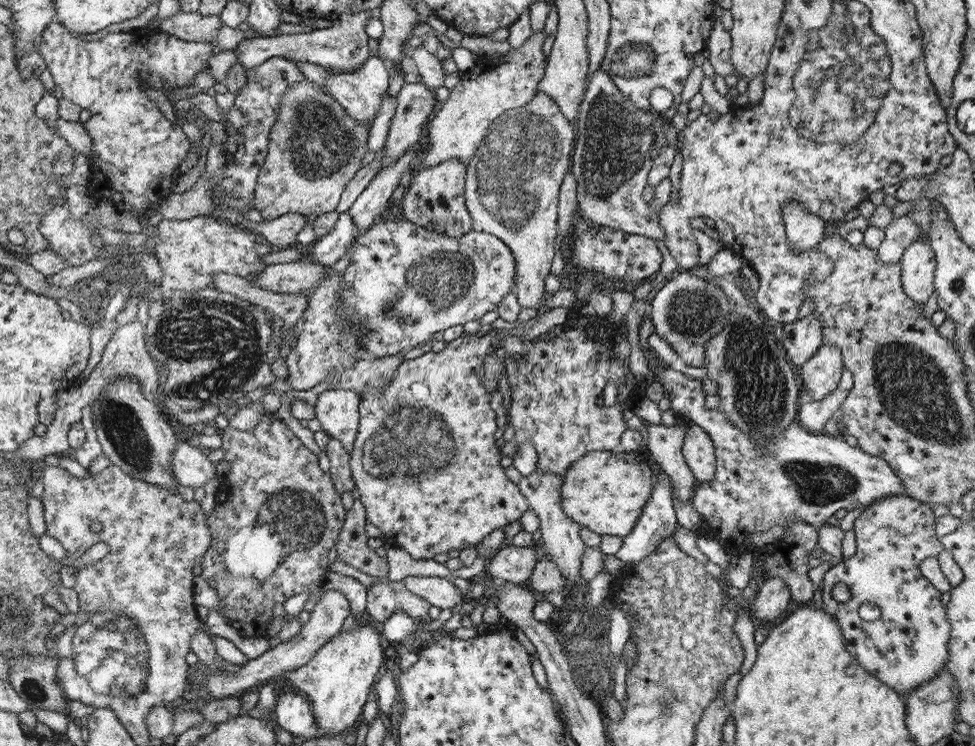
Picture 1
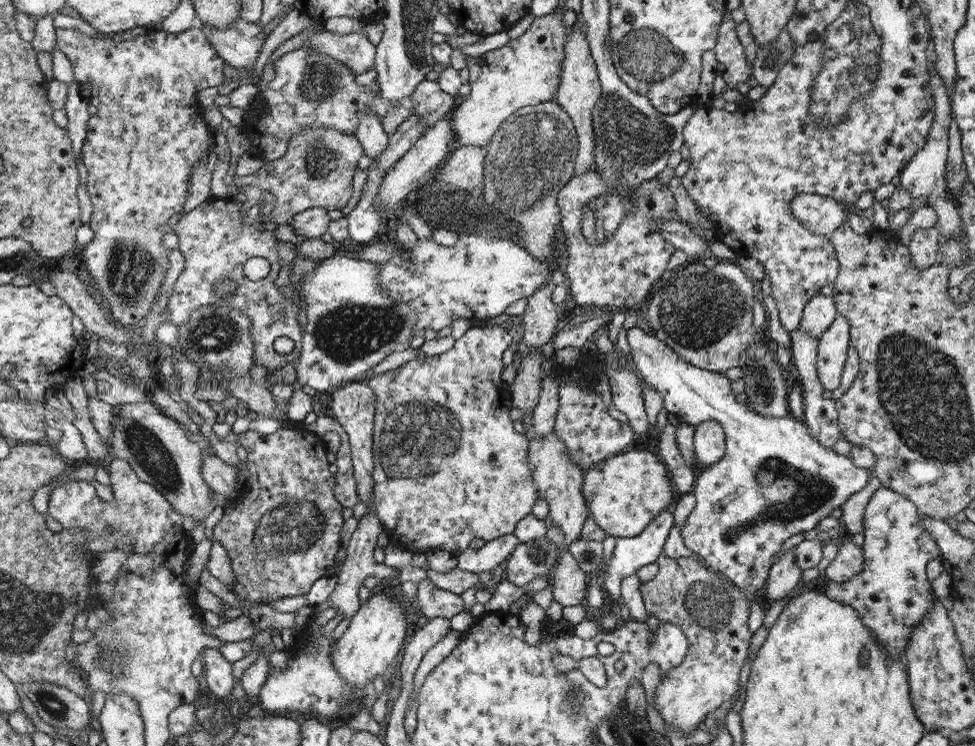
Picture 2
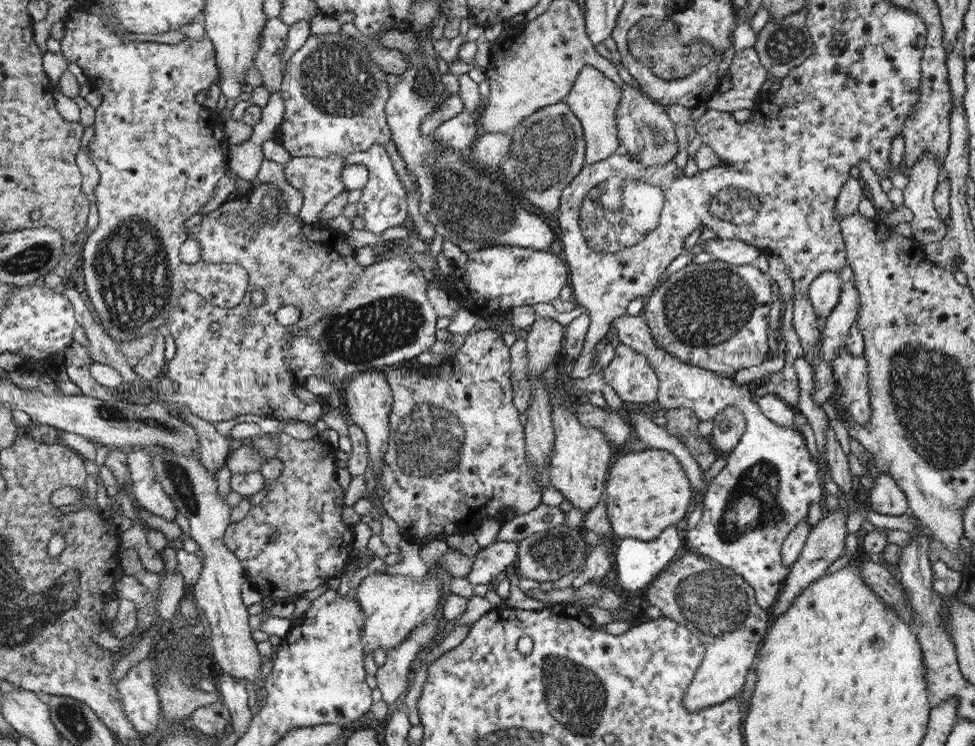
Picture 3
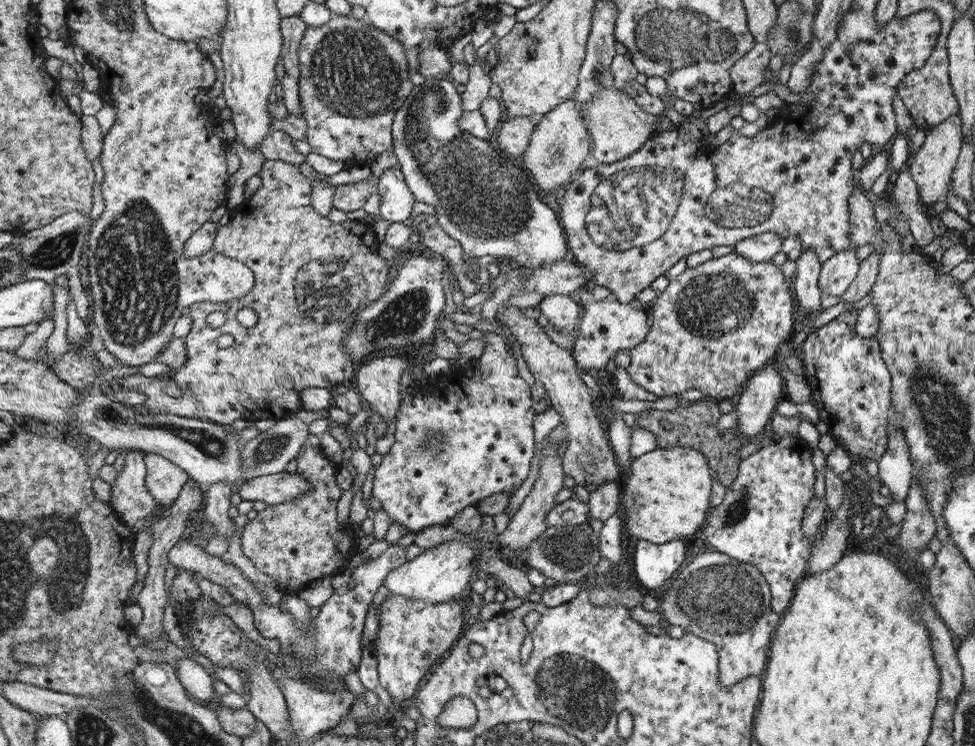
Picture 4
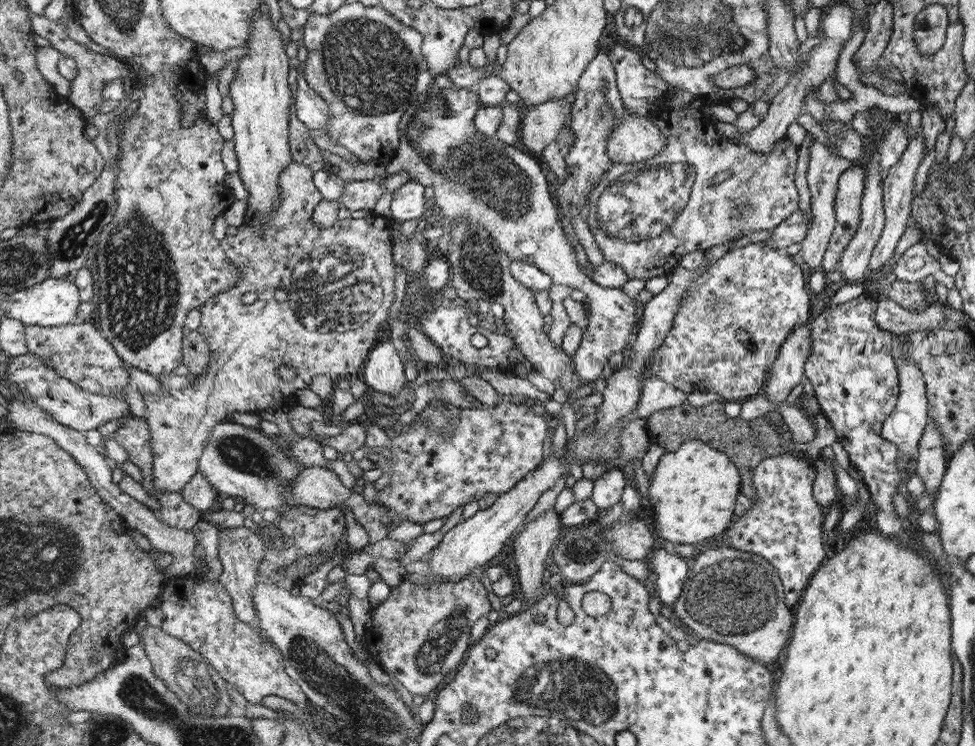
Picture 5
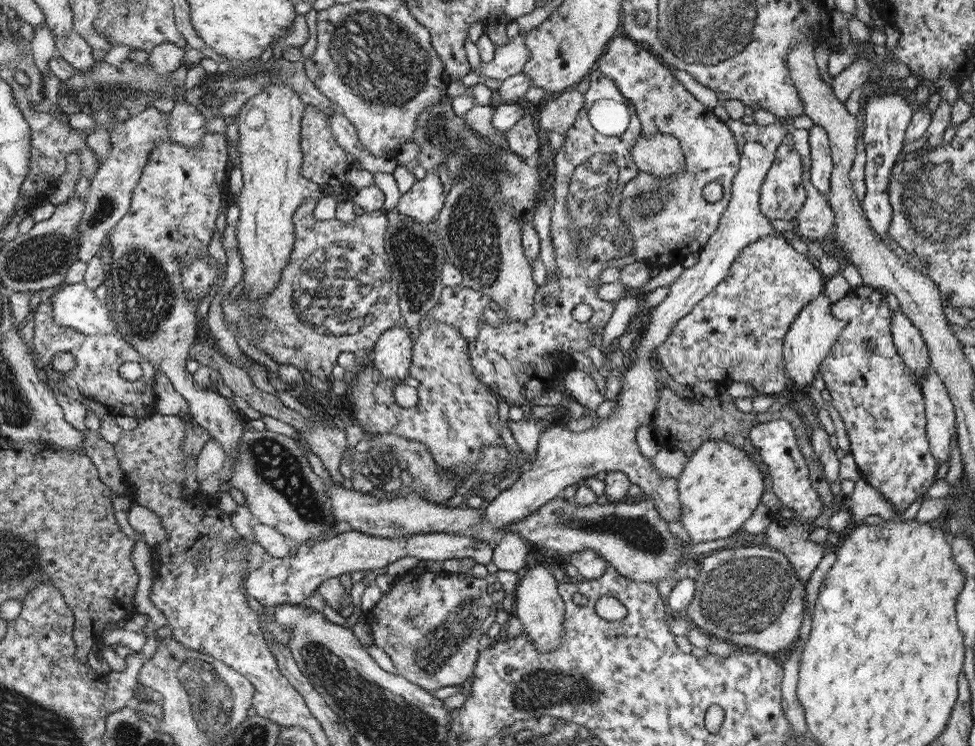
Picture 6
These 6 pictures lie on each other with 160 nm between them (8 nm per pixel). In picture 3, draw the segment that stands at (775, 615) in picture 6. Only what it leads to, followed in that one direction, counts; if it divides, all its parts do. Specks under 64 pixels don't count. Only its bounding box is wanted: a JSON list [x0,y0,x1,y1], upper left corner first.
[644,550,770,711]

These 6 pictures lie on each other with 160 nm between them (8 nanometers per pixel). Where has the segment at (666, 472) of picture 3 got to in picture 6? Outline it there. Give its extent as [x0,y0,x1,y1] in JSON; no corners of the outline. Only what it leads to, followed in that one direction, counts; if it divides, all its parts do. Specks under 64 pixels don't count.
[678,441,764,544]

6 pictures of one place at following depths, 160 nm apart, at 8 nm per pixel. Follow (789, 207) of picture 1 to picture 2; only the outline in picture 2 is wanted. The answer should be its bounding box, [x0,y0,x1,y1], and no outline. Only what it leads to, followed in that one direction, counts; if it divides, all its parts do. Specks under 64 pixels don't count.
[791,193,848,238]

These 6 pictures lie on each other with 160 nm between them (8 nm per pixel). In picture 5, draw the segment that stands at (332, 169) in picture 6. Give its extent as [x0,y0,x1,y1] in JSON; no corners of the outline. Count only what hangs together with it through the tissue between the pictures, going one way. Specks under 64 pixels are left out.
[290,116,328,173]

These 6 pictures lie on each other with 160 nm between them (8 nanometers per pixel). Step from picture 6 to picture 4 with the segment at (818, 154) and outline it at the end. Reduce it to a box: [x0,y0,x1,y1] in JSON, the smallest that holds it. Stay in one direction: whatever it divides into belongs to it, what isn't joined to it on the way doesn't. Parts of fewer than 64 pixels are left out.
[794,251,821,314]

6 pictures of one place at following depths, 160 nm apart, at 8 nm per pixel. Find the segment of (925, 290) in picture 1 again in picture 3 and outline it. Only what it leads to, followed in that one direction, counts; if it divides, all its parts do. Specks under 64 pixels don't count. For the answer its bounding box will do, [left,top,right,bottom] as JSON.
[904,151,947,247]

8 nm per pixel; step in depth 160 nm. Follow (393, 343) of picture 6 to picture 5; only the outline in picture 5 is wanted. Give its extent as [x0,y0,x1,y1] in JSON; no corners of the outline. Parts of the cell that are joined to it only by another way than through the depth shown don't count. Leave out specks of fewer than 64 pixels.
[361,341,407,398]

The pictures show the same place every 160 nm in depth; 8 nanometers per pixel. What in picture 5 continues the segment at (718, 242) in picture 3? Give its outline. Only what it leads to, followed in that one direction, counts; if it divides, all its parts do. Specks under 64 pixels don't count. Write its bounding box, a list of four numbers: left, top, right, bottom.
[766,209,811,250]

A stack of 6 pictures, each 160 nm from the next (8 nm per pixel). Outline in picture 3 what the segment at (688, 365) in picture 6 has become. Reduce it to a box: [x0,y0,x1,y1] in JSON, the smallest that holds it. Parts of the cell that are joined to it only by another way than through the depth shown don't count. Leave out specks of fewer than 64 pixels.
[600,260,772,409]

